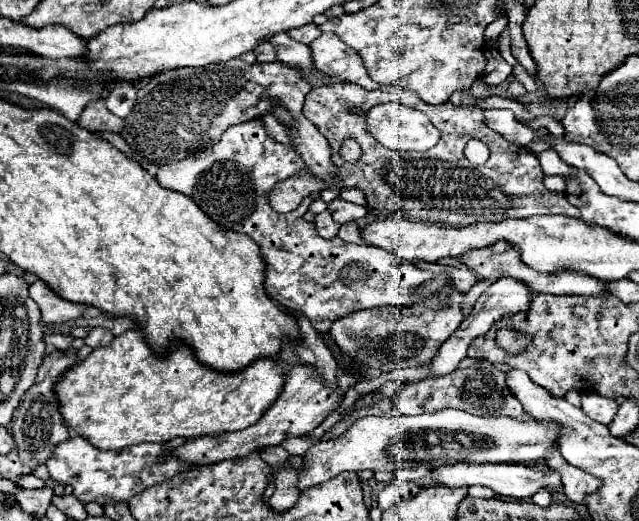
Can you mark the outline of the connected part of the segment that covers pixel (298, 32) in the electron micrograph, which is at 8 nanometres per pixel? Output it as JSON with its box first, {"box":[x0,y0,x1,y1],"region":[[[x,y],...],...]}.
{"box":[287,22,321,44],"region":[[[311,22],[311,24],[305,24],[303,28],[295,28],[295,32],[287,32],[287,34],[301,44],[311,44],[321,34],[321,30],[317,28],[317,24]]]}

